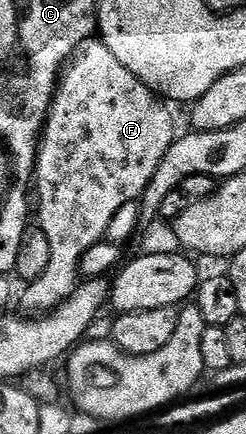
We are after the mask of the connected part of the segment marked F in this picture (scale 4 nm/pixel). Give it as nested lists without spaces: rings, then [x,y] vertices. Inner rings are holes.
[[[91,38],[85,40],[78,48],[78,51],[74,53],[69,63],[65,65],[58,81],[58,88],[54,92],[54,101],[50,107],[50,112],[46,115],[46,126],[42,130],[42,138],[38,146],[38,166],[36,169],[36,224],[37,227],[44,230],[44,234],[48,234],[48,247],[51,248],[52,255],[48,257],[48,266],[45,268],[44,274],[40,274],[40,278],[29,281],[23,287],[26,288],[22,292],[23,309],[21,308],[21,311],[23,313],[49,314],[55,308],[59,308],[77,290],[82,271],[82,256],[88,250],[92,250],[92,246],[96,246],[101,240],[106,239],[108,226],[112,223],[113,216],[122,207],[141,201],[148,182],[152,182],[152,174],[156,174],[156,170],[160,170],[160,162],[164,162],[164,154],[168,154],[168,150],[174,144],[176,131],[174,132],[174,116],[170,113],[170,109],[172,109],[171,105],[146,86],[136,74],[132,74],[132,71],[128,70],[112,54],[112,51],[103,44],[101,39]]]

